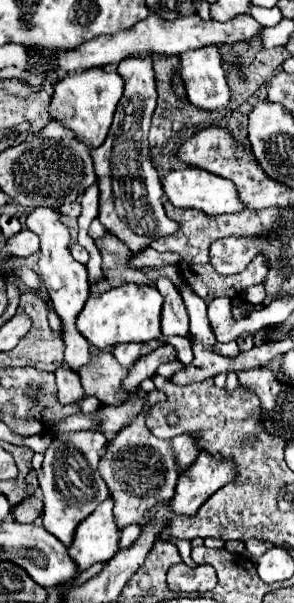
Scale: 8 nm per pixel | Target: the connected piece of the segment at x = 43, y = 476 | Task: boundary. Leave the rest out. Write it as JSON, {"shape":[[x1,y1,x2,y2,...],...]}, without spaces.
{"shape":[[66,432,56,434,44,454,44,462,38,472,38,484,44,492,44,528,66,548,74,540,76,526,110,496,108,486,98,472,98,460,104,446,106,436,100,432]]}

